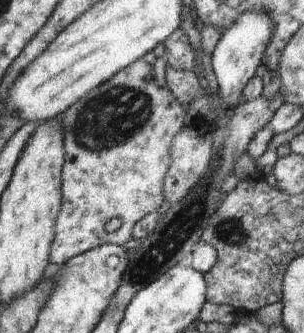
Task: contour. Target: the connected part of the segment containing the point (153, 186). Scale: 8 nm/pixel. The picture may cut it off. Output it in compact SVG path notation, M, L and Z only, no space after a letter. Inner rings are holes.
M142 58L131 63L58 116L65 125L65 163L61 175L62 205L55 223L49 263L61 266L65 261L101 245L123 247L133 238L135 225L163 205L163 181L171 162L169 151L173 137L186 123L187 109L168 88L159 87L153 68ZM113 218L120 218L121 226L108 233L105 225Z

